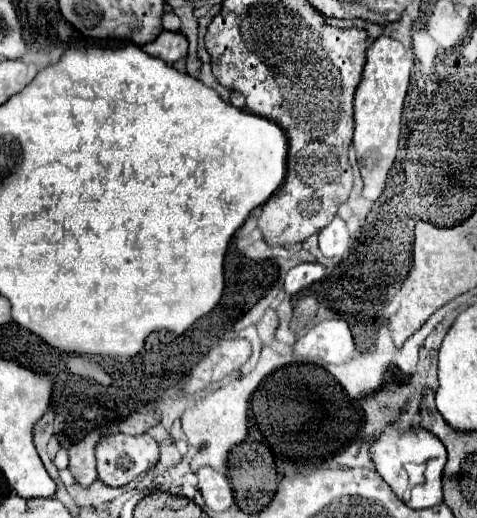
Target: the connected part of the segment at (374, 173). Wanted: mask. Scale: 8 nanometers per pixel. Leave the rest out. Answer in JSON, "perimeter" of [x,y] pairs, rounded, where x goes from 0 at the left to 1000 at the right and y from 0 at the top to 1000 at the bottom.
{"perimeter":[[[797,69],[771,93],[771,116],[763,127],[759,158],[742,185],[742,290],[746,309],[755,317],[755,336],[763,347],[759,378],[771,386],[788,386],[805,367],[813,328],[826,317],[834,293],[834,266],[839,266],[839,232],[843,232],[843,205],[860,162],[860,135],[868,127],[868,112],[851,89],[818,69]]]}

